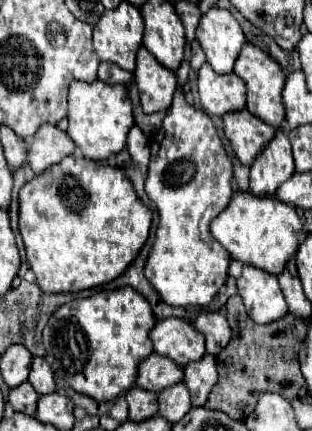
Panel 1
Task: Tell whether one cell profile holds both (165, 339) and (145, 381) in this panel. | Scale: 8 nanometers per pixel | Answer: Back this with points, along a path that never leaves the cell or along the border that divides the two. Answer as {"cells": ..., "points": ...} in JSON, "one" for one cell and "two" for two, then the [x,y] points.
{"cells":"two","points":[[154,352],[171,358],[172,360],[174,360],[176,364],[178,364],[178,366],[183,367]]}

